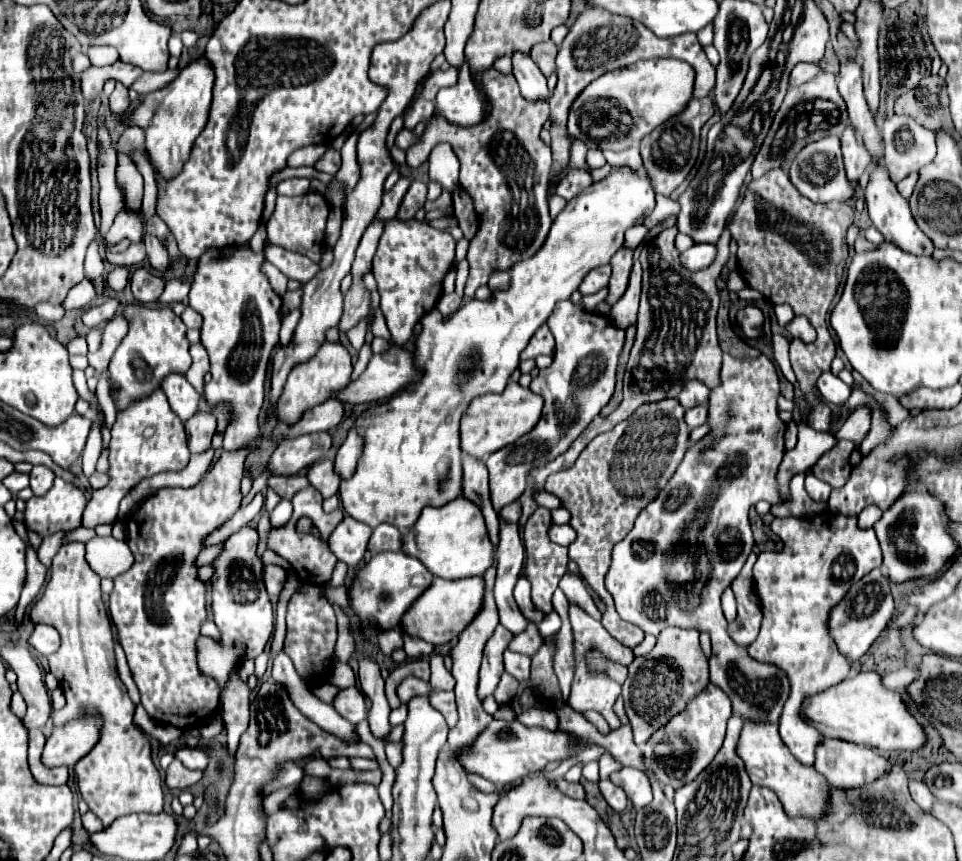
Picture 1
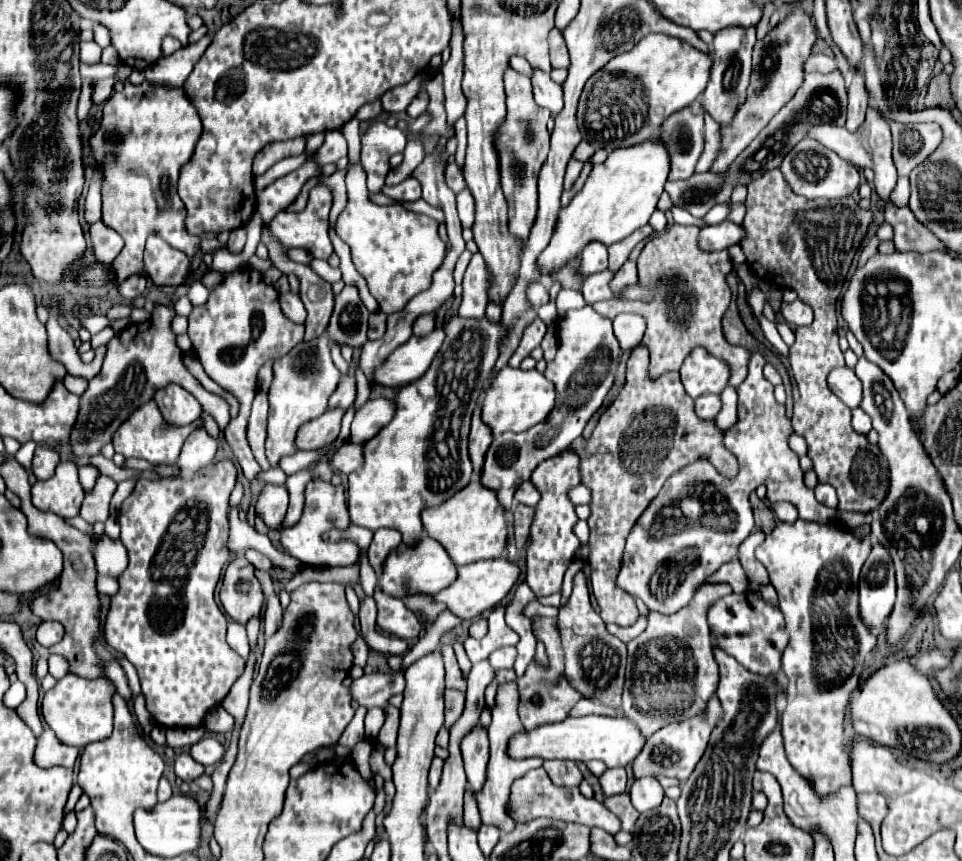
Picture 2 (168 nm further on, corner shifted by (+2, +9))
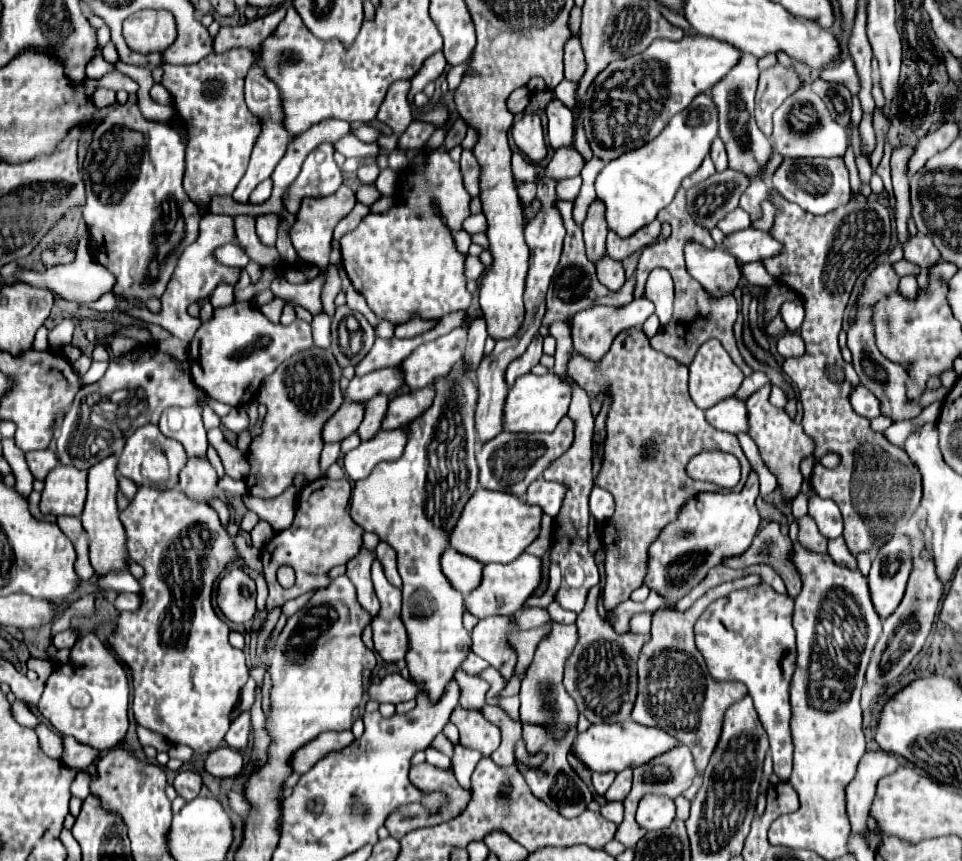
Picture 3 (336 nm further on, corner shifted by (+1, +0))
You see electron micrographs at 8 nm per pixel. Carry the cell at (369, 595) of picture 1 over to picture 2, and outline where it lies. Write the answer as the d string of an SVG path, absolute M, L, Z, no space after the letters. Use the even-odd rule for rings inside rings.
M424 536L412 548L408 548L406 544L400 544L394 552L390 552L390 556L384 562L380 586L396 598L404 598L406 594L434 596L434 594L438 594L438 590L444 590L446 586L450 586L450 582L454 582L454 578L458 578L458 568L454 566L452 558L446 554L444 546L440 546L440 542L436 542L430 536Z

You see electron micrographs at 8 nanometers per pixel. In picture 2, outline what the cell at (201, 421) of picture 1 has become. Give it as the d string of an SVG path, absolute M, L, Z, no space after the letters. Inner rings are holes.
M200 428L200 430L192 432L188 436L188 440L184 442L176 468L184 474L194 474L214 462L216 450L218 450L218 442L212 436L208 436L208 432L204 428Z

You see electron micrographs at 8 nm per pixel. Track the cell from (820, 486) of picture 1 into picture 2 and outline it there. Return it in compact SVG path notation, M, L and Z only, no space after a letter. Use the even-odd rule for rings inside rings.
M818 484L816 486L816 500L828 508L836 508L838 506L838 498L836 498L836 490L830 484Z

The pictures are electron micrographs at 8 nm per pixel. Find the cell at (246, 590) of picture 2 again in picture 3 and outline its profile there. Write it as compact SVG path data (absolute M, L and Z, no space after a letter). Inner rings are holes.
M239 567L229 569L221 577L217 589L217 605L231 623L241 625L251 621L255 615L255 599L257 599L255 581Z

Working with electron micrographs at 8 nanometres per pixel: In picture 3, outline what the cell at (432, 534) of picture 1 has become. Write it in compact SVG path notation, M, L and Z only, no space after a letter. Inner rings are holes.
M479 487L463 507L453 531L449 533L449 547L479 563L511 563L517 559L539 535L541 509L515 499L513 495L489 491Z

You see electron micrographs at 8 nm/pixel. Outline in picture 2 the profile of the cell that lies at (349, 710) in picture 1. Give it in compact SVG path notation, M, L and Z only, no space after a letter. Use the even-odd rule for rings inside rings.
M402 672L364 674L362 678L356 678L352 682L350 690L352 690L352 698L360 706L384 708L394 694L404 692L404 674Z

